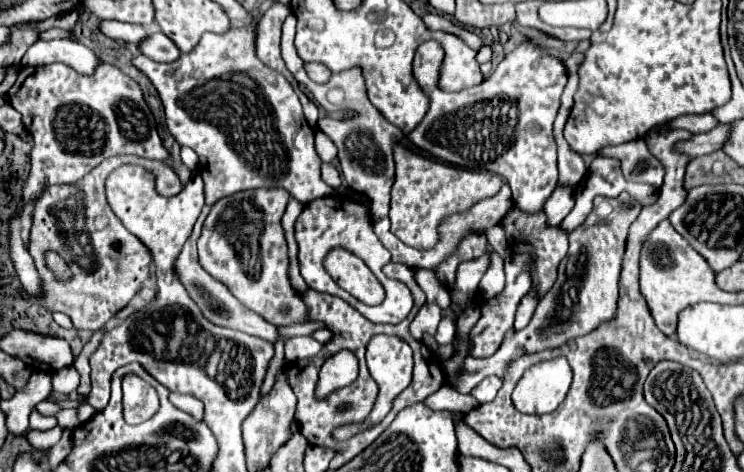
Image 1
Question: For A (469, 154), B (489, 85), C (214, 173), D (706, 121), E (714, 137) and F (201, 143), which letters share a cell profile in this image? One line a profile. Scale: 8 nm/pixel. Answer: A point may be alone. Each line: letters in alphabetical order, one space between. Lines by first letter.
A B
C F
D
E

